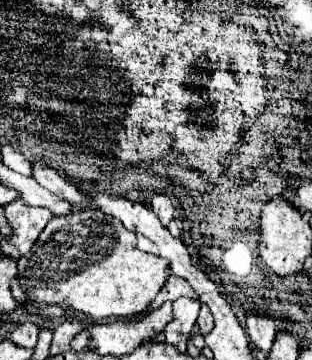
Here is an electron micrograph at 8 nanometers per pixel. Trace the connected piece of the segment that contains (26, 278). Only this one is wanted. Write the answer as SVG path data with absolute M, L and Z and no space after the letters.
M82 210L50 218L32 250L18 260L18 274L30 300L72 308L102 322L146 310L168 282L170 270L164 258L142 252L136 246L136 234L128 232L118 218L100 210Z

